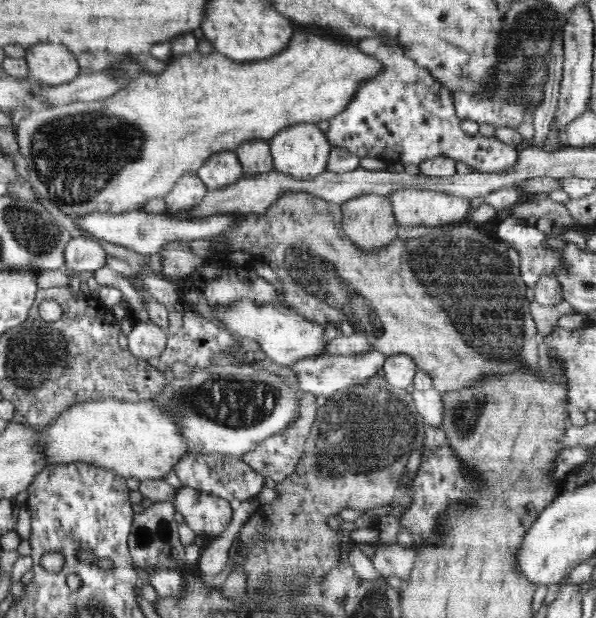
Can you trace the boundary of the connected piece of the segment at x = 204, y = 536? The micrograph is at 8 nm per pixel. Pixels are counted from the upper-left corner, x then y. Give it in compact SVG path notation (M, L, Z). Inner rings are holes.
M190 487L177 491L173 505L203 543L219 537L232 520L229 501Z

